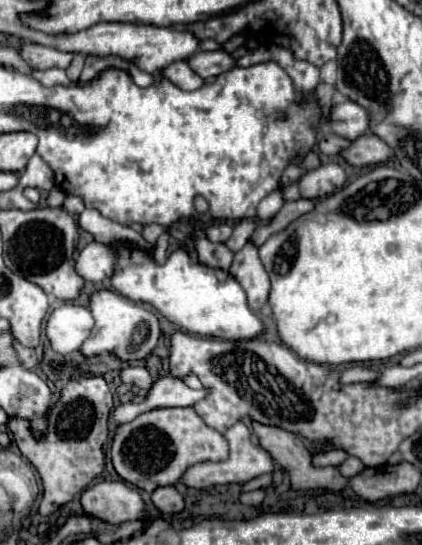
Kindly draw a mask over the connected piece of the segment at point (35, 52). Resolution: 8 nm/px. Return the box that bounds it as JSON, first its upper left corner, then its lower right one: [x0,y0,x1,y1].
[19,42,73,70]

